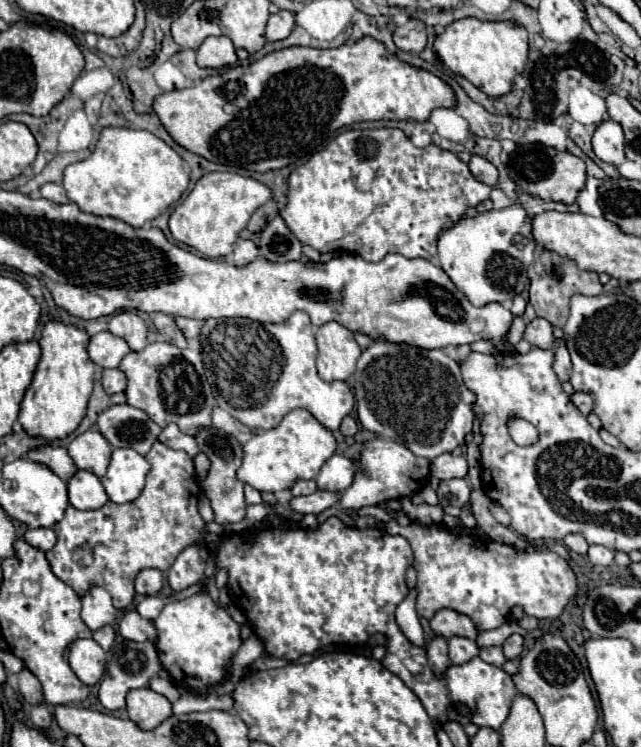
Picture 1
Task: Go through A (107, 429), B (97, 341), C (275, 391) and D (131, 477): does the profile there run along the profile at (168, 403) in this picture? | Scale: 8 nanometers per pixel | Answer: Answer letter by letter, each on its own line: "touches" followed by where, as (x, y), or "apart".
A: touches (144, 412)
B: touches (122, 359)
C: touches (206, 376)
D: apart

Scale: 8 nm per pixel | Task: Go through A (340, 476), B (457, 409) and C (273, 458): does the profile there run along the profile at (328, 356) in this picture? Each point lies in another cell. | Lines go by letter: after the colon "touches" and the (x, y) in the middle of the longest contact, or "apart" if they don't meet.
A: apart
B: touches (355, 365)
C: apart

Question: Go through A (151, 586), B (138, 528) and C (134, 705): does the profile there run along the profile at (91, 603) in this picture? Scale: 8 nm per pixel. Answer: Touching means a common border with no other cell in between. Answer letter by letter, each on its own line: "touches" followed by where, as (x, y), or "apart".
A: apart
B: touches (107, 591)
C: apart

